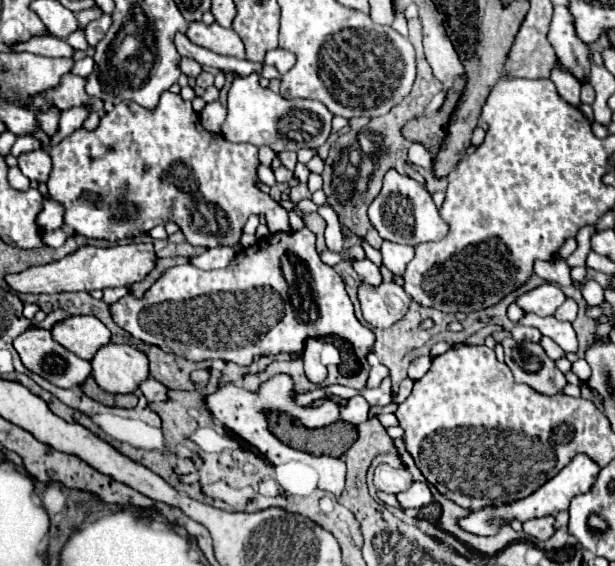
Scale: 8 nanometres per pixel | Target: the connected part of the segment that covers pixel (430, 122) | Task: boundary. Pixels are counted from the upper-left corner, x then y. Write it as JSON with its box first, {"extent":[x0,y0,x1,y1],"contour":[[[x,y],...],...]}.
{"extent":[402,76,466,154],"contour":[[[458,76],[452,86],[454,88],[446,96],[444,106],[436,114],[432,114],[432,116],[418,116],[418,118],[410,120],[402,128],[404,138],[408,138],[410,142],[424,144],[432,154],[436,154],[440,150],[440,144],[446,138],[446,130],[448,130],[450,116],[452,116],[458,100],[460,100],[464,88],[466,88],[466,76]]]}

